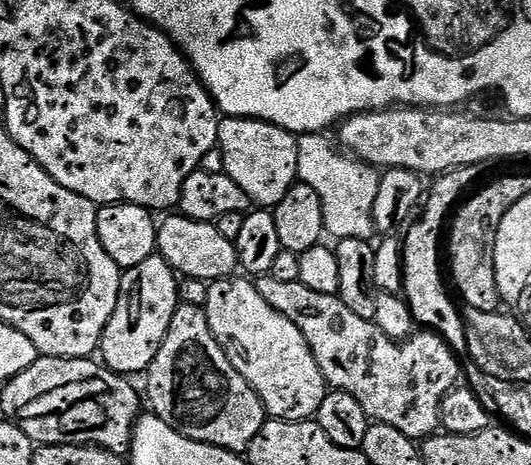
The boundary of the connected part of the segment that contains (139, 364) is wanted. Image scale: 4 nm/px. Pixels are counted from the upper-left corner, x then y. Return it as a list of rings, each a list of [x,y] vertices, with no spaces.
[[[153,256],[142,260],[142,264],[123,271],[116,311],[100,338],[98,354],[103,365],[116,374],[143,375],[154,360],[179,305],[178,275],[165,258]]]

